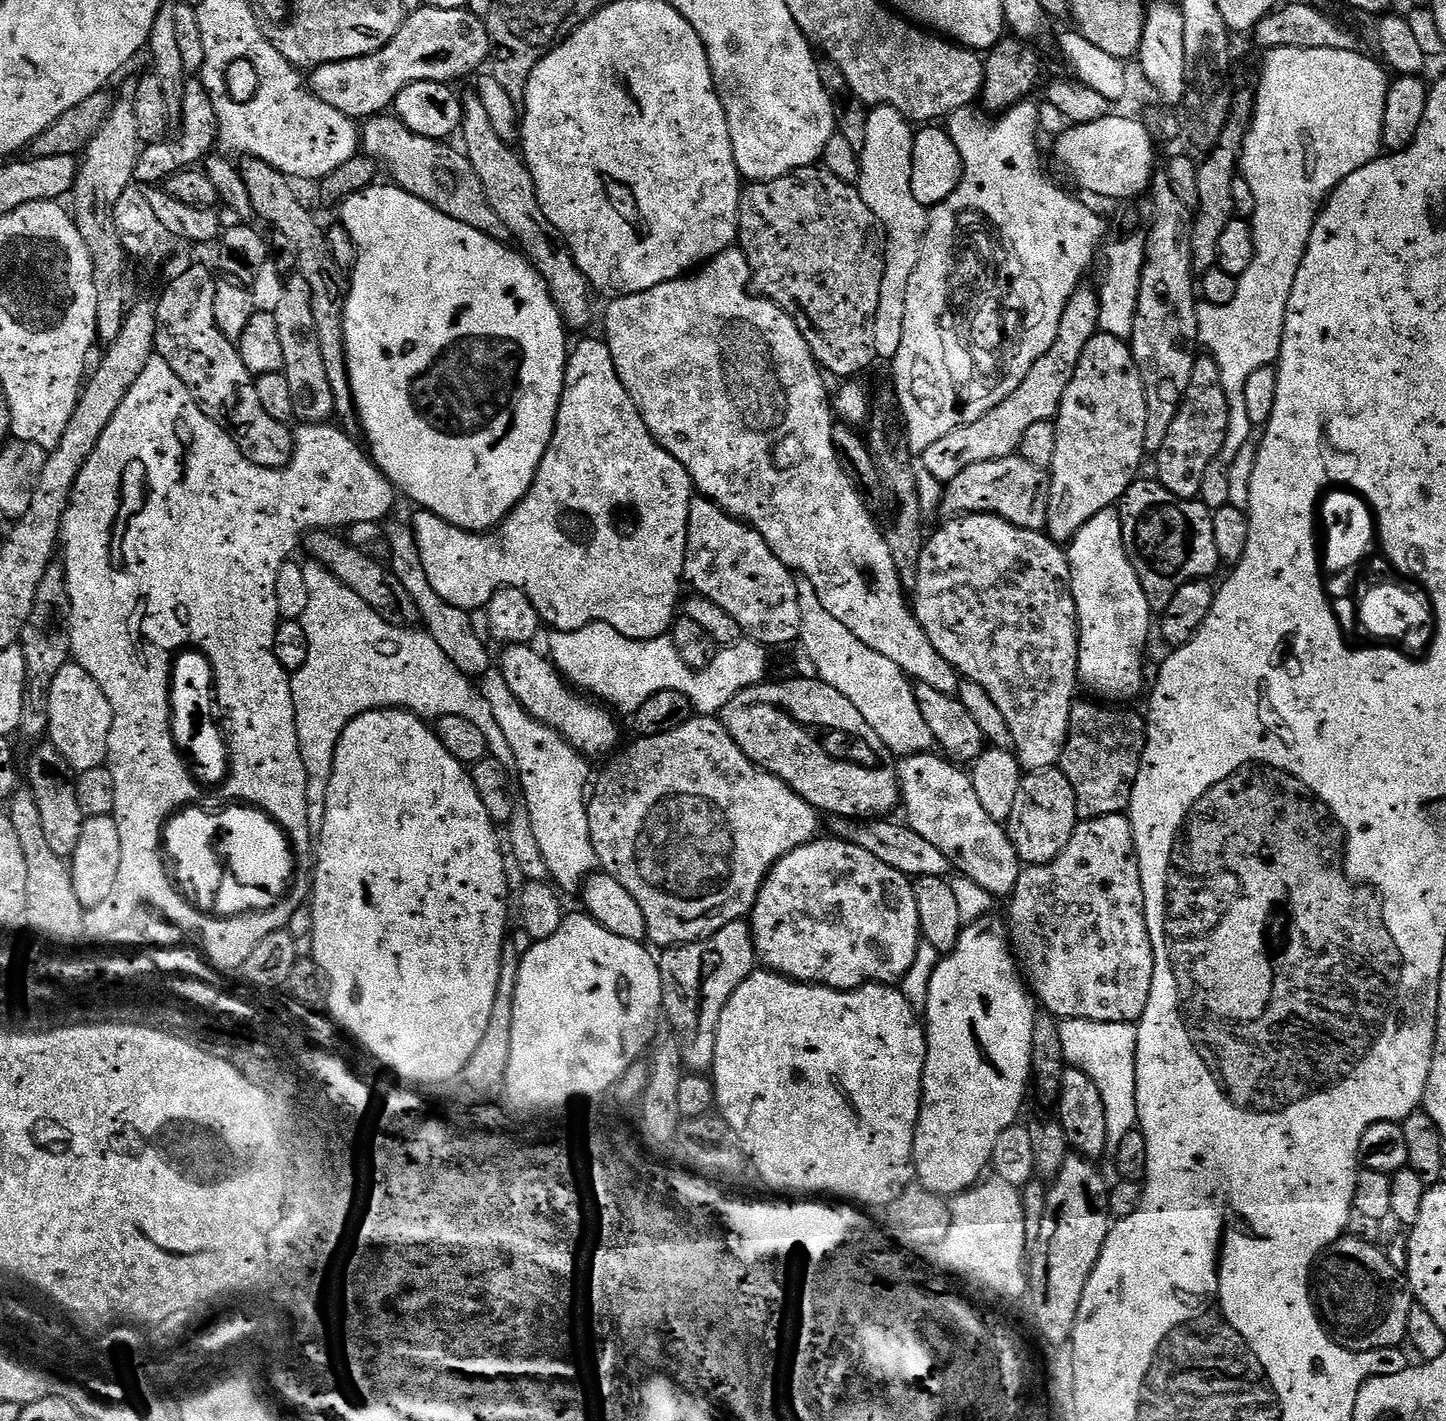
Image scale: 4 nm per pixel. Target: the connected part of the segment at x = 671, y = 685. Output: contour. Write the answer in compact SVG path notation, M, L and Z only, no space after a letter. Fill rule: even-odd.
M588 624L573 632L553 631L551 661L555 664L557 672L573 689L595 698L601 705L617 713L625 712L628 718L635 717L638 706L642 706L642 702L646 702L648 698L662 690L678 690L686 694L686 698L699 715L716 716L740 691L755 684L762 684L769 679L768 652L769 649L765 645L745 638L736 644L721 647L716 653L714 662L710 662L708 668L697 670L686 666L686 662L682 662L671 639L635 640L626 638L626 634L618 634L618 630L614 630L614 626L609 624Z

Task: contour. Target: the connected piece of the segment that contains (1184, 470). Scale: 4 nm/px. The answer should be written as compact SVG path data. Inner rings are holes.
M1197 355L1194 374L1190 374L1190 386L1170 426L1170 434L1166 436L1166 442L1162 444L1159 452L1155 453L1155 479L1178 498L1197 499L1202 490L1202 474L1206 474L1206 466L1221 459L1223 444L1228 440L1229 426L1230 410L1226 390L1222 386L1222 374L1211 356Z

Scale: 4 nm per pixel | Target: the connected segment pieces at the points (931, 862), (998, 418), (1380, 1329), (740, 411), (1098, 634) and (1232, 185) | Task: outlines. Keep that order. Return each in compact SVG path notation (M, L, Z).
M833 815L832 822L833 837L847 840L854 846L862 846L862 850L870 850L878 862L886 862L886 866L894 866L902 875L909 878L918 876L943 876L947 877L953 871L952 864L942 854L942 850L937 850L935 846L926 842L922 834L918 834L907 823L895 824L892 818L869 819L861 822L859 819L848 819L846 817Z
M1081 286L1070 298L1066 310L1062 314L1060 329L1056 341L1046 350L1046 354L1036 356L1033 364L1023 373L1024 381L994 410L990 410L978 422L970 422L961 428L950 430L946 438L938 438L934 446L927 448L922 454L922 468L939 482L947 482L958 478L962 470L974 466L974 462L990 462L998 458L1006 458L1019 453L1022 437L1033 422L1055 421L1060 412L1062 394L1066 394L1066 386L1070 386L1070 378L1074 378L1074 370L1078 370L1078 358L1082 358L1082 350L1090 338L1094 338L1100 328L1100 293L1095 287Z
M1345 1234L1324 1253L1314 1272L1314 1299L1333 1337L1352 1352L1379 1352L1399 1348L1409 1339L1414 1297L1401 1265L1390 1262L1387 1251L1360 1236Z
M739 247L727 248L722 254L707 261L700 271L695 274L685 274L678 280L662 282L662 286L654 286L654 290L629 296L617 296L604 312L602 336L610 346L610 358L614 358L614 366L630 398L634 398L650 434L669 454L678 458L682 466L686 466L692 479L693 489L703 499L714 501L724 512L752 525L754 530L758 530L758 534L762 534L762 538L766 538L770 550L774 550L774 554L786 567L803 579L814 582L818 590L818 598L822 598L822 606L826 606L826 610L830 610L830 614L834 614L834 618L838 618L838 622L842 622L842 626L846 626L846 630L850 630L850 634L858 638L858 642L870 646L870 650L878 650L882 658L890 658L890 662L899 666L913 681L926 684L934 690L942 690L942 694L956 696L960 691L962 679L960 673L954 666L950 666L950 662L946 662L946 658L942 658L942 654L938 654L938 650L934 650L934 642L930 642L926 630L922 630L909 597L908 600L904 597L906 589L900 581L900 574L894 564L894 557L890 554L890 546L886 542L881 525L876 525L877 517L865 504L860 489L842 470L832 441L834 412L830 407L830 392L828 396L828 388L824 385L826 376L820 365L816 363L806 338L802 338L802 330L798 330L794 318L790 318L790 314L775 300L765 300L763 296L750 291L752 271L748 259Z
M1115 507L1102 510L1098 514L1094 514L1094 518L1090 518L1090 522L1086 522L1086 526L1082 526L1082 530L1078 530L1078 534L1067 545L1068 565L1070 566L1070 578L1072 579L1072 593L1074 594L1074 602L1076 603L1076 613L1080 619L1080 653L1078 654L1078 680L1081 685L1084 684L1093 692L1093 697L1099 698L1104 702L1128 702L1124 700L1132 700L1139 692L1145 691L1143 668L1146 661L1144 647L1148 644L1148 635L1154 632L1154 613L1150 602L1146 598L1146 594L1142 590L1142 582L1138 578L1138 574L1134 570L1134 566L1130 562L1128 552L1124 549L1124 535L1122 534L1122 522L1120 521L1119 511Z
M1237 91L1236 101L1232 103L1232 112L1228 115L1226 126L1222 130L1222 134L1215 147L1213 147L1205 156L1203 161L1199 161L1198 190L1200 194L1200 202L1194 212L1192 221L1192 241L1190 242L1190 250L1192 251L1192 271L1196 274L1209 272L1212 268L1217 267L1216 259L1218 258L1218 242L1222 238L1222 230L1226 230L1226 226L1230 226L1230 222L1236 216L1236 207L1234 206L1234 198L1236 197L1236 178L1238 175L1238 165L1240 156L1244 153L1244 143L1248 137L1248 131L1252 125L1252 113L1254 111L1254 96L1251 91Z

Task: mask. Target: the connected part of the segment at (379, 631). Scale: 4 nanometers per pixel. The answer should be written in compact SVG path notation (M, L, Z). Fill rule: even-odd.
M312 570L307 573L310 588L310 604L306 608L302 619L304 629L306 630L306 638L310 642L310 654L308 655L306 666L299 668L292 676L292 693L294 694L294 706L296 707L296 725L298 726L298 738L300 739L300 753L304 759L306 774L308 775L308 811L313 821L320 822L324 818L324 811L326 810L324 799L328 796L328 783L334 770L338 742L342 738L346 726L350 726L350 722L354 722L354 718L358 718L364 712L375 712L381 708L402 708L405 712L413 712L415 716L421 718L439 718L442 716L470 718L470 722L474 722L474 726L478 726L478 730L482 730L482 734L486 734L486 742L488 743L491 759L502 762L502 766L506 766L509 770L515 769L516 759L514 758L514 750L510 750L510 742L506 742L506 734L502 734L502 726L498 726L498 721L494 718L494 710L490 710L490 702L486 702L486 698L481 694L479 687L456 668L454 661L447 657L446 651L442 650L442 646L438 644L432 635L424 630L416 632L420 630L412 626L392 624L390 621L382 619L349 584L345 584L344 581L333 576L327 570L316 571L320 572L313 572Z

